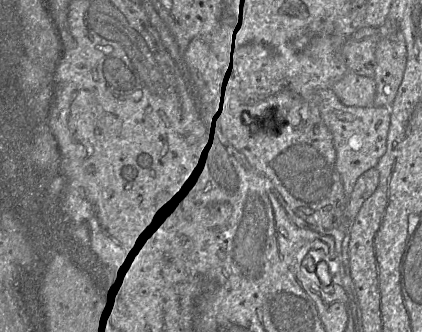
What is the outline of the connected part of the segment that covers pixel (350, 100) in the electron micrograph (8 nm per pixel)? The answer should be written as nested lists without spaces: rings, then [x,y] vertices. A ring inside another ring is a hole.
[[[347,71],[333,84],[331,90],[345,106],[373,106],[375,98],[375,83],[372,78]]]

